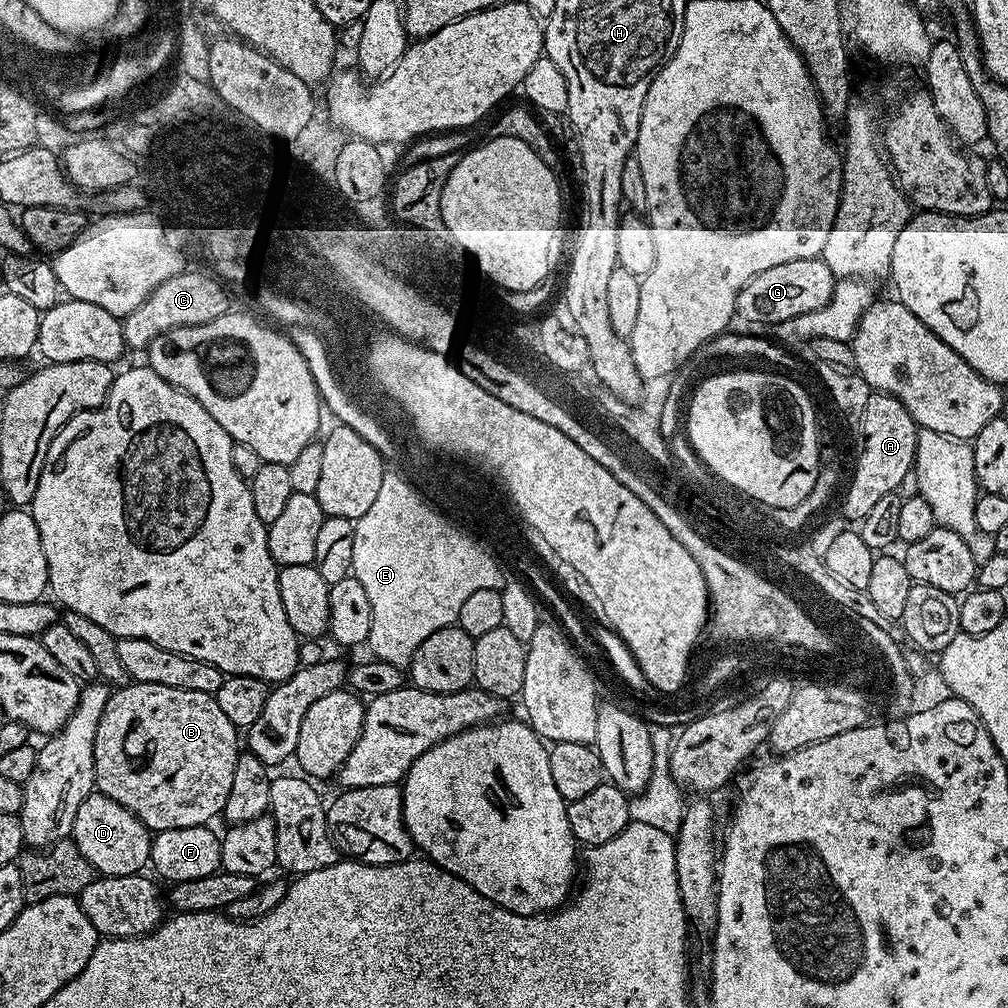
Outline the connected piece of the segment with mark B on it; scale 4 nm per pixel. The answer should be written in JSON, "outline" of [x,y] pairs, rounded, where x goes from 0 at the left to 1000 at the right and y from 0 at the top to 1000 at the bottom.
{"outline":[[[128,677],[116,682],[108,689],[105,704],[101,704],[101,712],[97,716],[97,728],[93,728],[93,768],[95,769],[94,785],[100,786],[105,792],[113,792],[125,804],[133,807],[140,815],[152,826],[161,823],[173,823],[185,819],[205,818],[206,813],[217,811],[224,800],[224,792],[228,788],[228,776],[232,773],[232,760],[240,745],[240,734],[236,731],[236,723],[224,712],[224,708],[216,700],[213,689],[209,687],[196,685],[173,685],[173,681],[157,681],[156,679],[137,679]]]}

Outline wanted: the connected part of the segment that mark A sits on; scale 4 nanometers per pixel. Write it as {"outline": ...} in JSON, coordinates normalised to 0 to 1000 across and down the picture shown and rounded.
{"outline":[[[866,388],[859,407],[855,407],[851,418],[853,424],[853,449],[849,452],[849,465],[845,468],[845,477],[841,480],[841,489],[837,492],[837,512],[846,518],[852,518],[863,510],[866,504],[879,490],[889,488],[897,475],[902,475],[909,459],[909,430],[911,423],[907,415],[891,399],[891,395],[879,389]]]}

